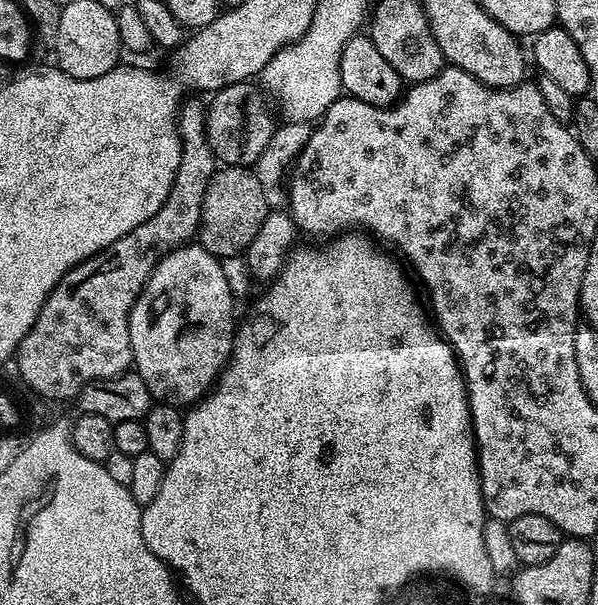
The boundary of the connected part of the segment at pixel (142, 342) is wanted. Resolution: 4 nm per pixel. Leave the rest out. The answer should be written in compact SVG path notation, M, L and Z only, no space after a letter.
M197 242L174 248L154 266L154 272L142 286L130 314L132 367L144 385L148 385L151 400L186 409L197 403L218 382L218 376L234 352L234 306L236 300L224 278L222 260L208 253Z

